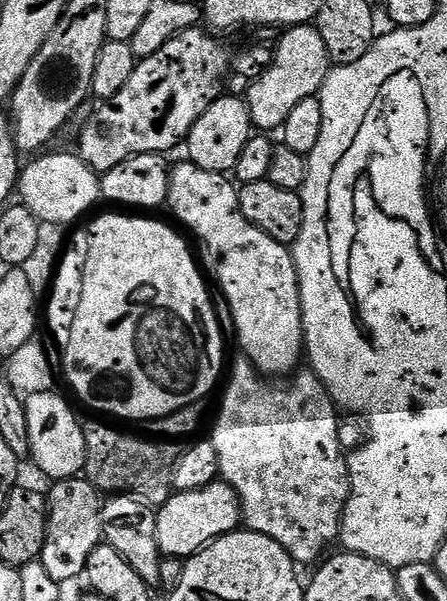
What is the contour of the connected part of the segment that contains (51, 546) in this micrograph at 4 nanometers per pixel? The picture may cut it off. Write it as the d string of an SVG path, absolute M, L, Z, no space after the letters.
M81 475L68 477L66 481L52 482L48 487L47 535L39 559L43 568L50 573L51 579L68 583L84 574L87 559L91 559L91 551L95 551L95 547L103 543L103 494Z

